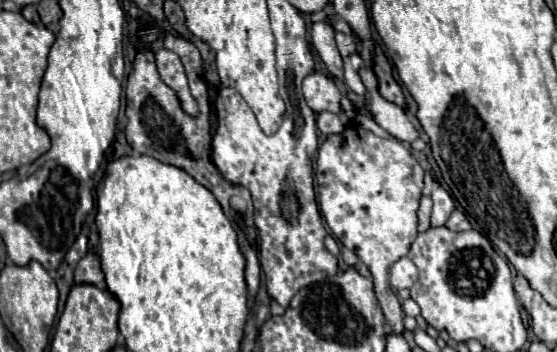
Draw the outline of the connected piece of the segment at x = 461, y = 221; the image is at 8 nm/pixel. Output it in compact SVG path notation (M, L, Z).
M456 208L452 212L452 216L448 218L446 226L448 226L450 230L454 230L454 232L460 232L460 230L470 230L470 228L472 228L467 215L460 208Z

